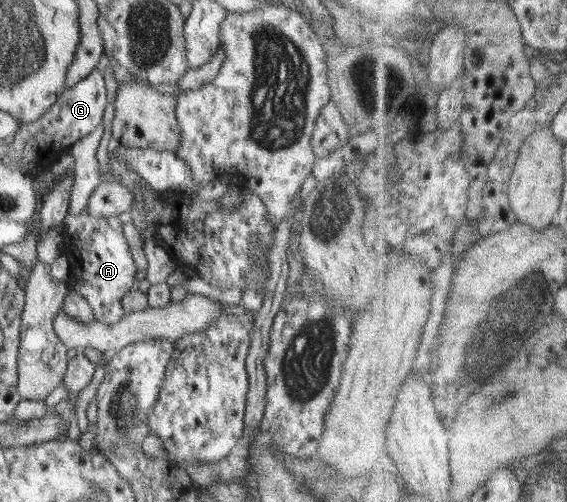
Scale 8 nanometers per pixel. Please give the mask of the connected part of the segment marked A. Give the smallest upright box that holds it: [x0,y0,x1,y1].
[63,207,138,324]

